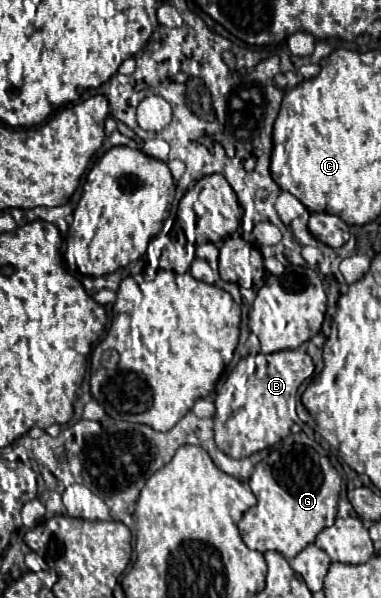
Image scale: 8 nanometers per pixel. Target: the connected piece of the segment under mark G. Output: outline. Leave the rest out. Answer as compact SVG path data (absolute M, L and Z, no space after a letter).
M299 443L275 447L267 459L255 465L249 485L257 497L257 505L243 515L237 527L245 545L259 553L279 551L287 559L293 559L315 541L321 529L331 527L337 517L341 477L331 461L311 447Z

